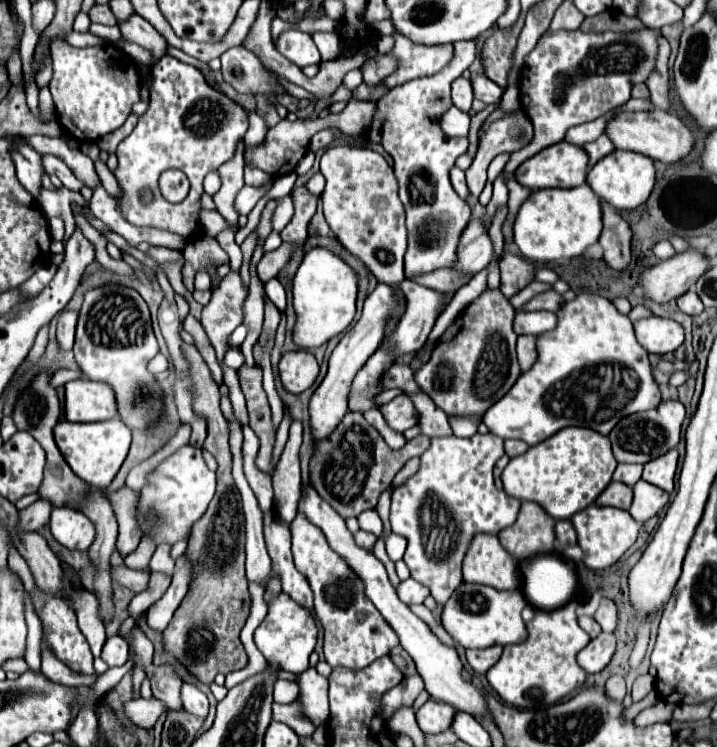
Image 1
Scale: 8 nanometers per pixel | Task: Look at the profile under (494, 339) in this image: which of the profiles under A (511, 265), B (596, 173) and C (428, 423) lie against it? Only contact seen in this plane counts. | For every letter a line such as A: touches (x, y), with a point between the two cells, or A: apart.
A: touches (503, 294)
B: apart
C: touches (434, 403)

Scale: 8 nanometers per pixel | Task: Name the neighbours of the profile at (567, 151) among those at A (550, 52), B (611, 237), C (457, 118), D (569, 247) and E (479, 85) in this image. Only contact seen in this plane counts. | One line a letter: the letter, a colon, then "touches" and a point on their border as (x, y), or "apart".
A: touches (529, 158)
B: apart
C: apart
D: touches (558, 187)
E: apart

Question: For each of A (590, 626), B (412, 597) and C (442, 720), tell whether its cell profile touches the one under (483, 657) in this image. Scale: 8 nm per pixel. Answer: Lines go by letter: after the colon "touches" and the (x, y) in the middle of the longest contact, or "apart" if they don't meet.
A: apart
B: apart
C: apart

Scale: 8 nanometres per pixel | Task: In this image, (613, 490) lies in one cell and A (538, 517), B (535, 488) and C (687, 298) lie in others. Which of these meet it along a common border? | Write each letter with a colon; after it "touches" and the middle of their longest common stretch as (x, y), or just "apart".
A: apart
B: touches (601, 492)
C: apart

